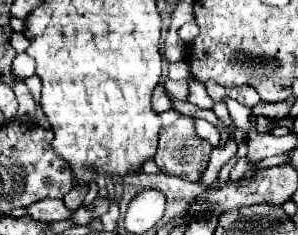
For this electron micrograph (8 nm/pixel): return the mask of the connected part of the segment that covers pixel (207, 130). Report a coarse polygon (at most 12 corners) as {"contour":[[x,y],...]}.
{"contour":[[196,120],[196,130],[213,147],[220,146],[214,124]]}

